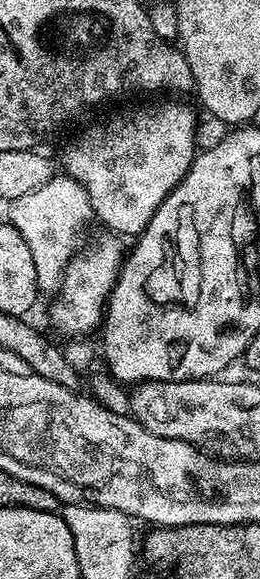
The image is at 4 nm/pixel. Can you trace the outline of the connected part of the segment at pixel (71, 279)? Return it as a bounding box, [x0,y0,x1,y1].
[50,236,124,336]

